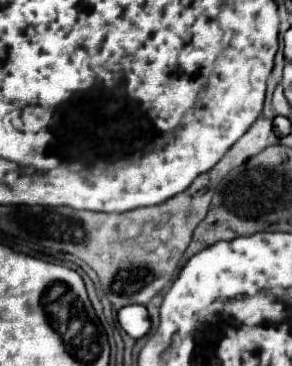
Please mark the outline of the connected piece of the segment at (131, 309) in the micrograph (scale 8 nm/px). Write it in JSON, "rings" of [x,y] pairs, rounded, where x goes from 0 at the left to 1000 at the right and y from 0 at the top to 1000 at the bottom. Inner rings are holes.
{"rings":[[[442,831],[442,836],[421,836],[408,852],[401,852],[401,874],[414,885],[414,896],[449,918],[449,923],[483,923],[510,907],[517,896],[517,880],[510,880],[510,858],[503,858],[503,842],[483,836],[483,831]]]}

